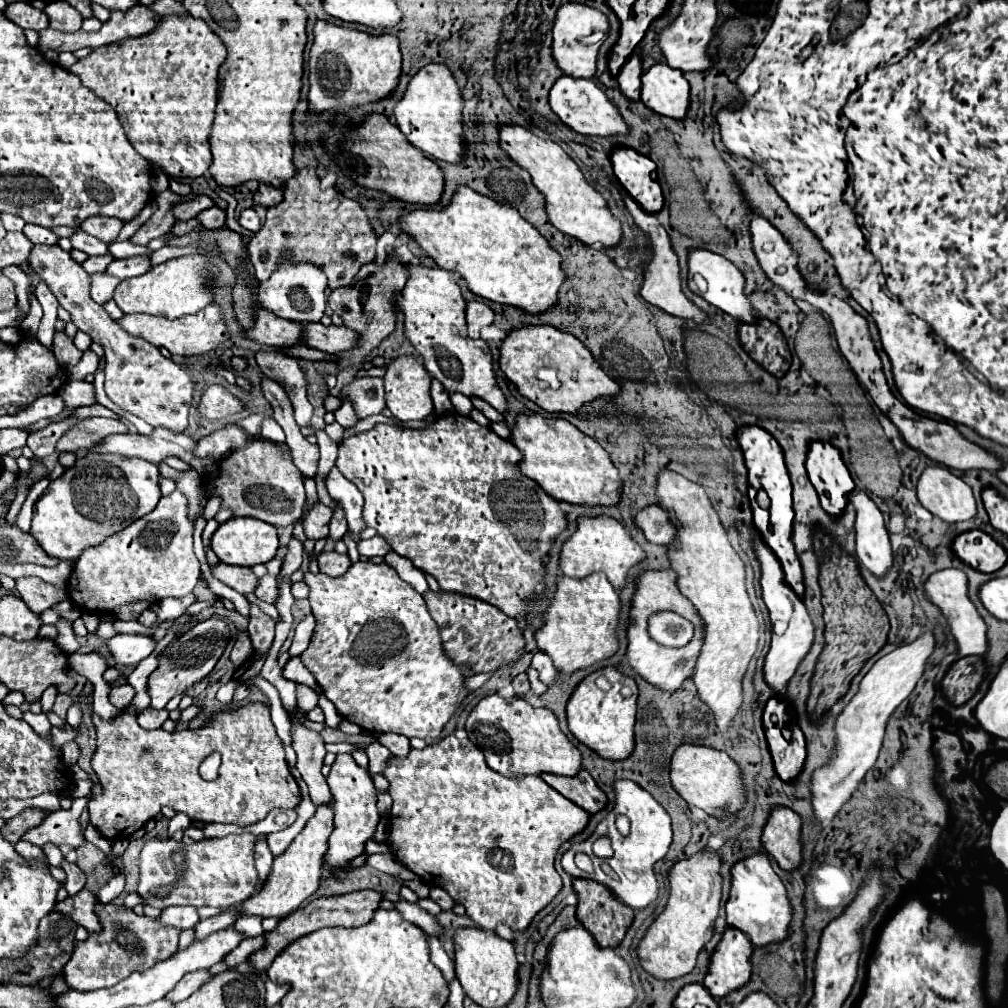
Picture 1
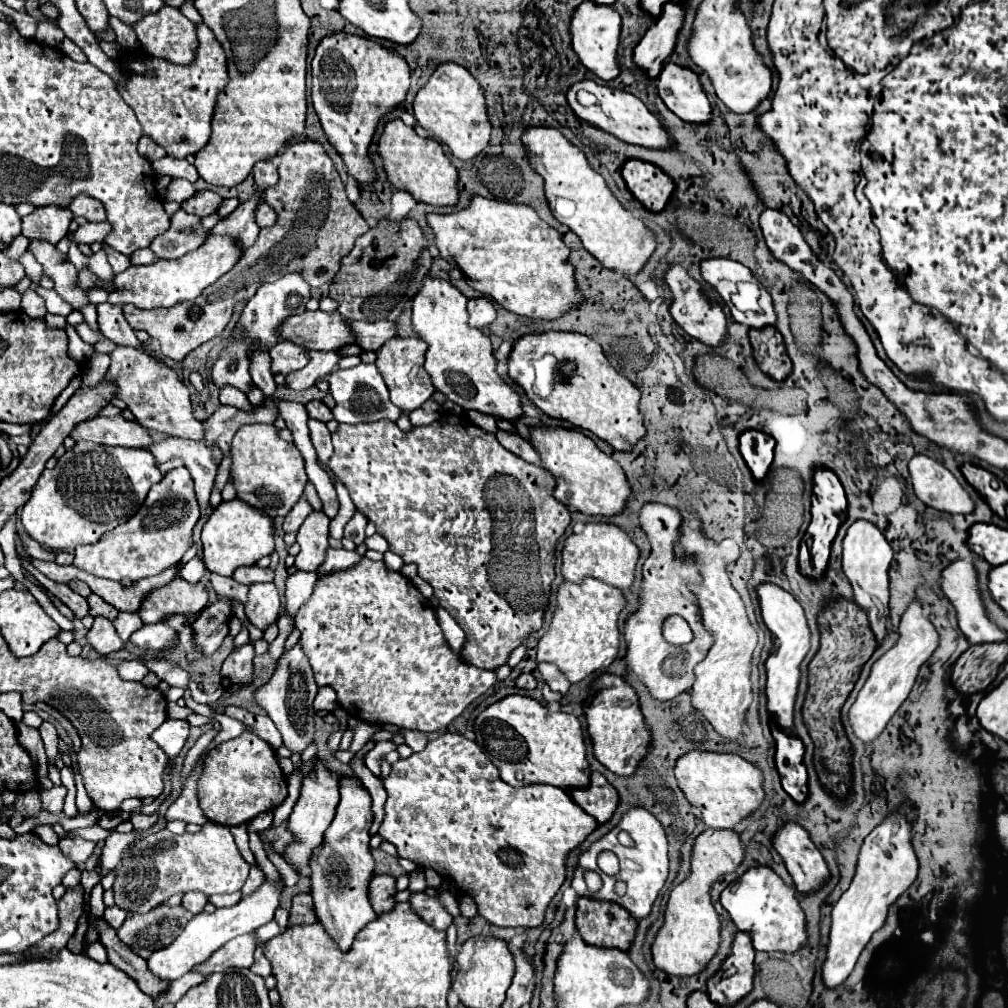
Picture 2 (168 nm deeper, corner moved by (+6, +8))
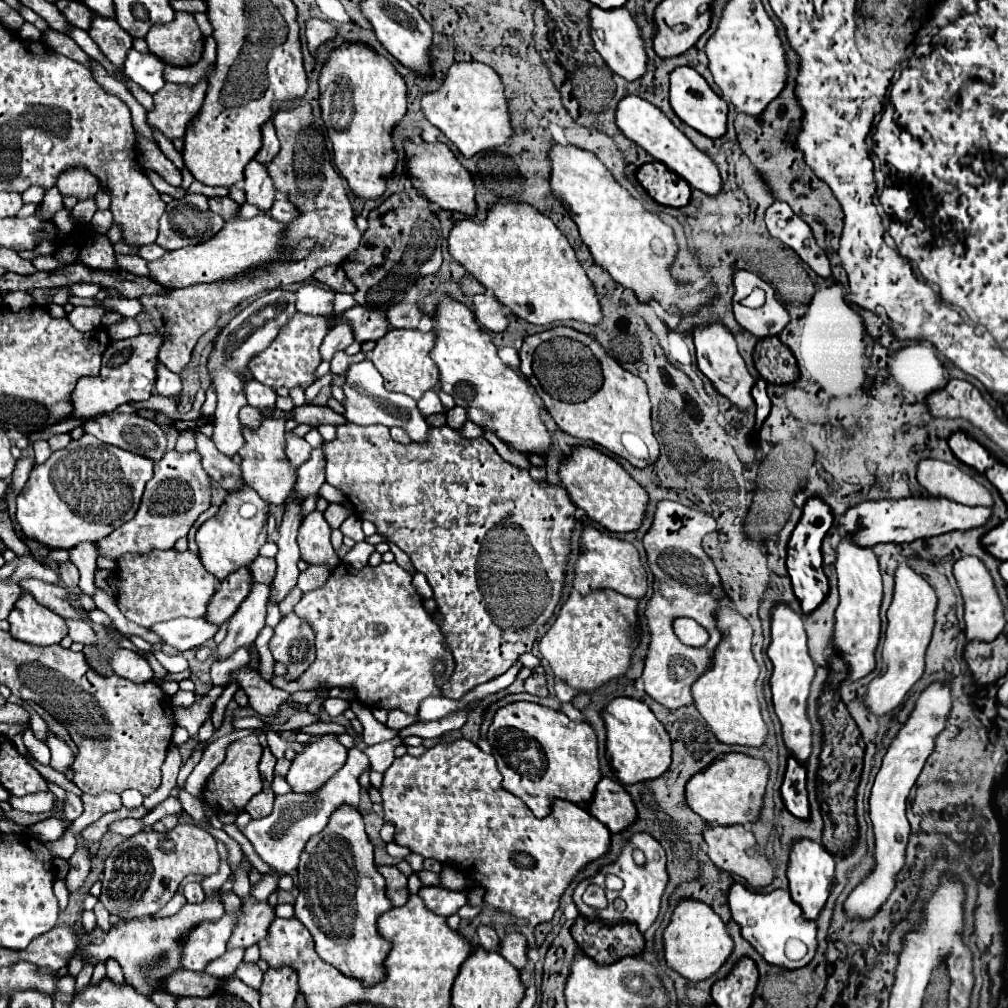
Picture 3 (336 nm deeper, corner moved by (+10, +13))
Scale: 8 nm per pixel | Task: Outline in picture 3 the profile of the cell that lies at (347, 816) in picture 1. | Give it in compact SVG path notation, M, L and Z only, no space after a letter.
M340 805L330 815L326 829L306 843L300 855L298 881L296 917L312 933L318 957L344 975L364 981L364 985L380 981L390 943L378 935L376 919L392 905L384 891L384 877L374 865L374 847L364 831L364 819L358 809Z

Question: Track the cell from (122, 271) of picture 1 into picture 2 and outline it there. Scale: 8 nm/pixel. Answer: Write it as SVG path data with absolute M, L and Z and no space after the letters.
M150 248L138 250L138 252L134 252L134 254L130 256L130 262L132 262L132 264L152 264L154 260L156 260L156 256L154 256L154 252L152 252Z

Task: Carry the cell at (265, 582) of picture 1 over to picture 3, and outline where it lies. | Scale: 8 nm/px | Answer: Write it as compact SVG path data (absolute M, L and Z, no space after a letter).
M252 583L248 597L240 603L238 611L228 621L228 635L218 645L218 657L230 657L238 647L248 647L254 643L260 629L266 625L266 603L270 597L270 587L262 583Z

